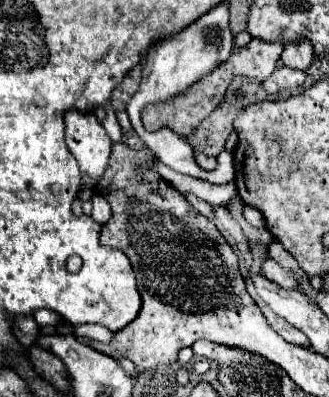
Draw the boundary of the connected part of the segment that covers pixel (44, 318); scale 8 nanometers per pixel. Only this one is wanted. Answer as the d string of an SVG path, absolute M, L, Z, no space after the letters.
M36 310L34 312L34 320L38 326L58 326L60 324L60 316L54 310Z

